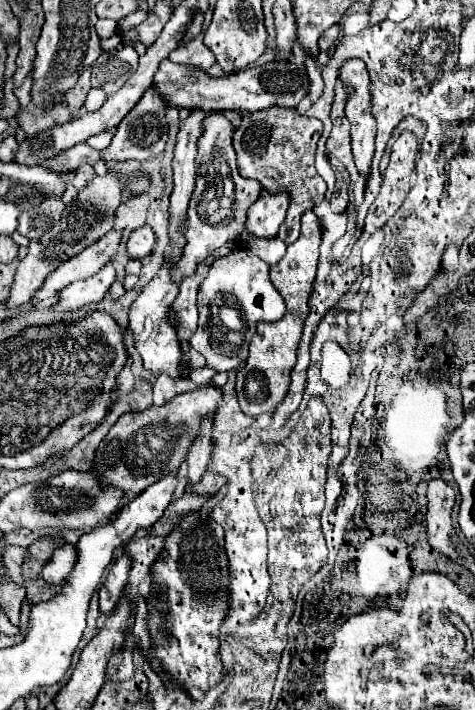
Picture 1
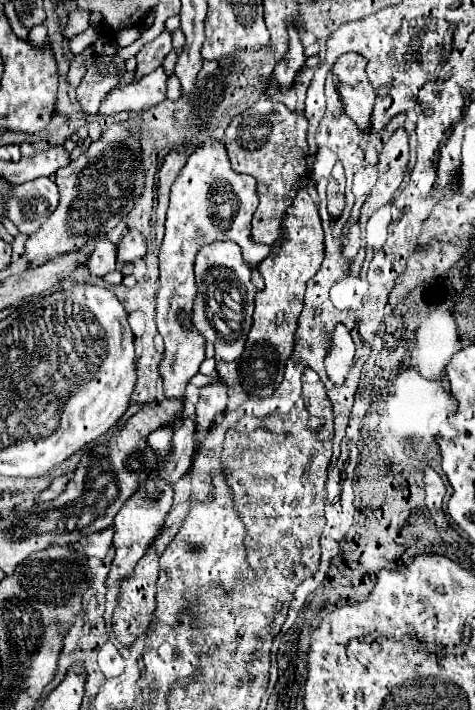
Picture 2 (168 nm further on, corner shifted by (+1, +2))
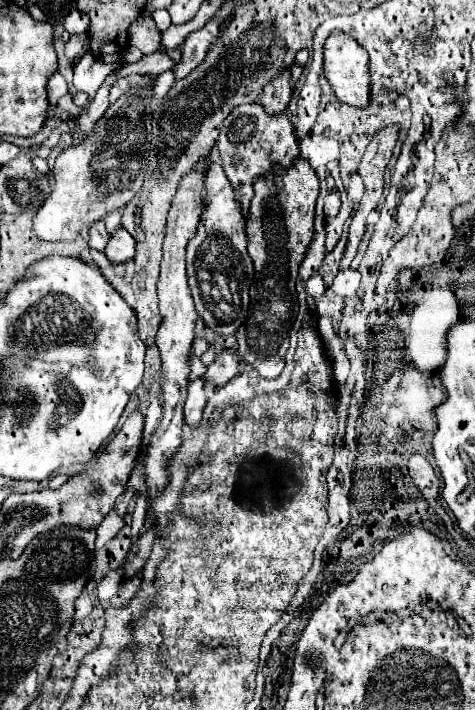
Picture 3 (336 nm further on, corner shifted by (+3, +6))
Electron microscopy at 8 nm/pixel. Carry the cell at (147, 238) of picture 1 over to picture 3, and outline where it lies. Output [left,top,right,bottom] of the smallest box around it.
[104,228,136,264]

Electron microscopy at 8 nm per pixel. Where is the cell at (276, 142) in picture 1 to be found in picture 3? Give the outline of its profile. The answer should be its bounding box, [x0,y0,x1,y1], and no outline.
[216,104,300,214]

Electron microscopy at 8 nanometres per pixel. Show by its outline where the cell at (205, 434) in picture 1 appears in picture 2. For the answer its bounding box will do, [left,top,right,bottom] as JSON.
[196,380,228,436]

